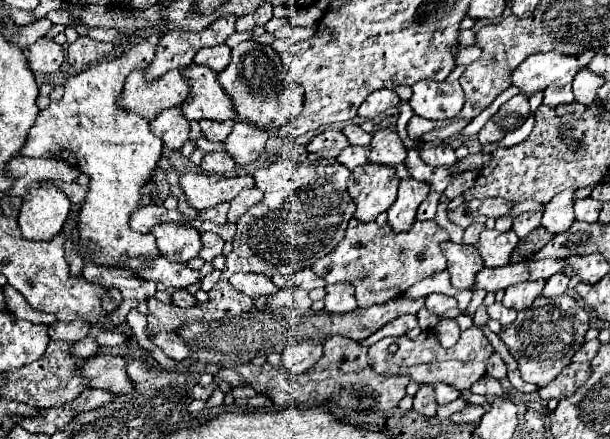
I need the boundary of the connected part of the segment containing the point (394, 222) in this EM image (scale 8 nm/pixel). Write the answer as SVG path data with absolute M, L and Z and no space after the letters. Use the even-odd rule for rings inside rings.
M413 178L401 180L399 196L397 196L395 204L387 210L393 232L407 232L409 226L413 226L413 222L417 220L415 218L417 208L427 198L427 194L429 194L429 184L417 182Z

